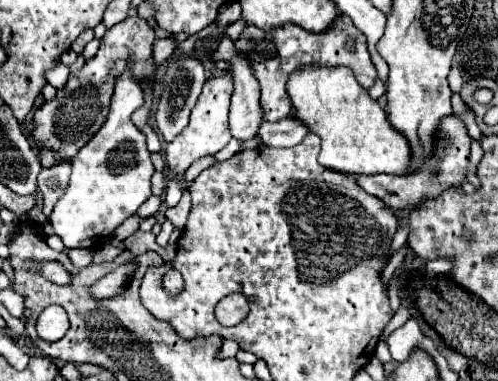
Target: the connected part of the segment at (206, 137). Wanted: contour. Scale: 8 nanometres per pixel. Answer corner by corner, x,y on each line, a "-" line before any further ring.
226,73
218,79
210,79
206,81
202,95
198,99
198,105
192,109
190,115
190,125
166,146
167,165
175,170
178,175
184,175
186,169
198,161
200,157
206,155
214,155
218,153
232,137
230,137
230,129
228,129
228,107
230,107
230,97
232,97
232,75

